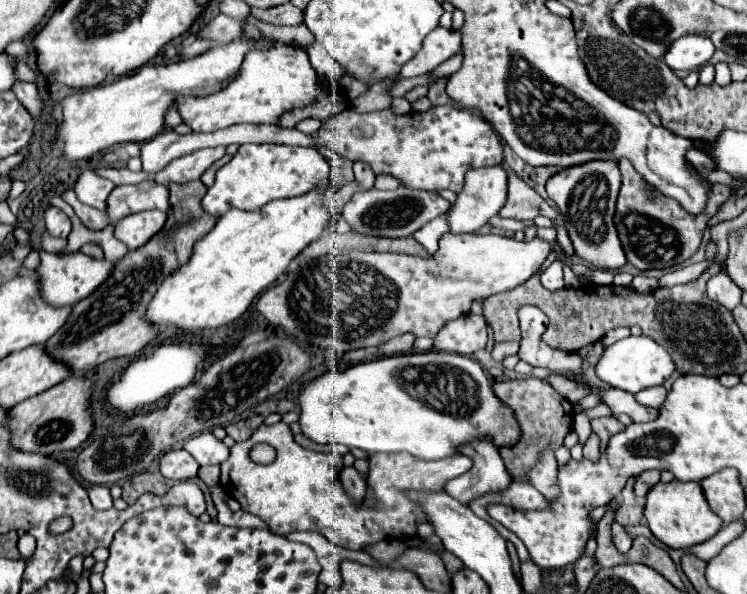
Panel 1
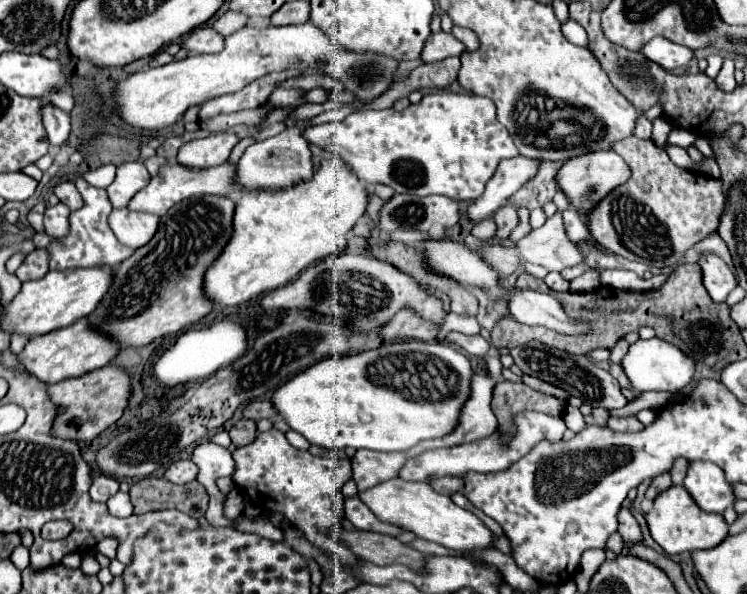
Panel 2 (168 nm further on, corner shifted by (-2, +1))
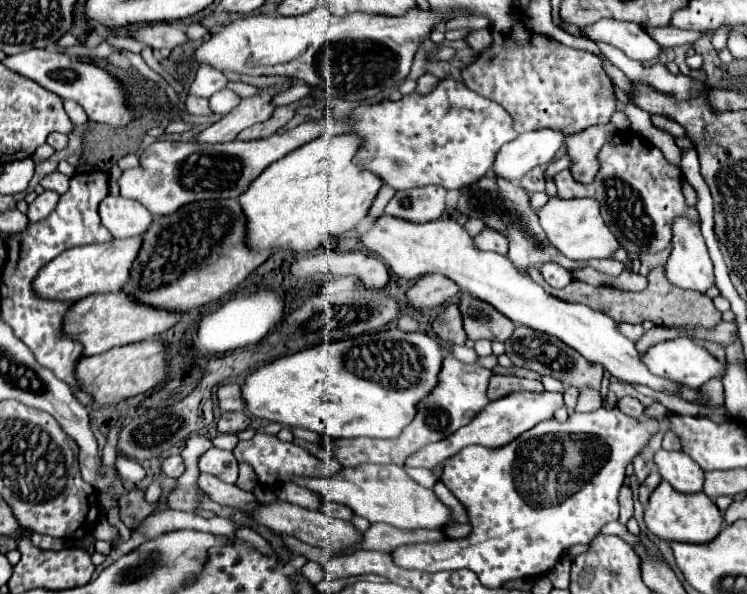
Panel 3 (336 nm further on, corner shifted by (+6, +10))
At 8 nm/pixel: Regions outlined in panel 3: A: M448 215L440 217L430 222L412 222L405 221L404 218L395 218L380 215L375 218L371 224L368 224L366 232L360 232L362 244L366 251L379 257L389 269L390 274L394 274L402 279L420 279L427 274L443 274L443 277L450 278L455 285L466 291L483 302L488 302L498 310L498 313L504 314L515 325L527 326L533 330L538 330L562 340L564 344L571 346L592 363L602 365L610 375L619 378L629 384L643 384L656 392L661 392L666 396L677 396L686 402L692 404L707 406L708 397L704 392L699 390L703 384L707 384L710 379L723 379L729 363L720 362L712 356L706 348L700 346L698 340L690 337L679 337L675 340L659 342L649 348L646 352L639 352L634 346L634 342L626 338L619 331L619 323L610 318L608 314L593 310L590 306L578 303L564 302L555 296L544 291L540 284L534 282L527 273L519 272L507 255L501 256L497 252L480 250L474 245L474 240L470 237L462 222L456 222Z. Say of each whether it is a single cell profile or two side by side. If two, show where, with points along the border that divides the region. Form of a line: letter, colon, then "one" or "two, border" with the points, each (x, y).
A: two, border (643, 353), (642, 360), (652, 373), (698, 388)

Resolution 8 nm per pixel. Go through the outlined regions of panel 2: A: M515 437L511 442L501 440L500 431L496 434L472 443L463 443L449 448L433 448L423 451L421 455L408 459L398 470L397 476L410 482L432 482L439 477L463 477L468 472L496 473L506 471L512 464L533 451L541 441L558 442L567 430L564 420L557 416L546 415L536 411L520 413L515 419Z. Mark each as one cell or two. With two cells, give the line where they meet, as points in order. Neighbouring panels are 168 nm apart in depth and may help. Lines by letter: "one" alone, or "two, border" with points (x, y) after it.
A: one

